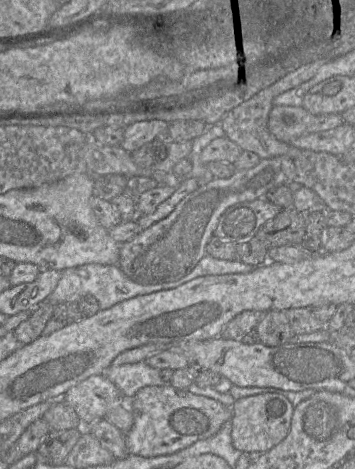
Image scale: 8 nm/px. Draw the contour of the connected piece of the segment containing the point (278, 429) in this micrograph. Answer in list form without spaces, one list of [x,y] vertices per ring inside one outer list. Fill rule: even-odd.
[[[272,392],[235,400],[230,408],[232,410],[231,438],[233,446],[243,453],[265,453],[270,450],[288,435],[294,408],[285,396]]]

